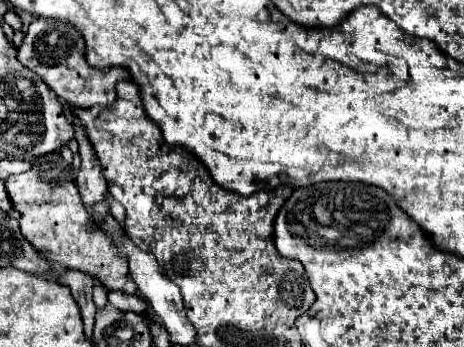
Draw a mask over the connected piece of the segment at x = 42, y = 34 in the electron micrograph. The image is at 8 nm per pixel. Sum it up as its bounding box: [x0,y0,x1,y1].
[18,18,130,108]

